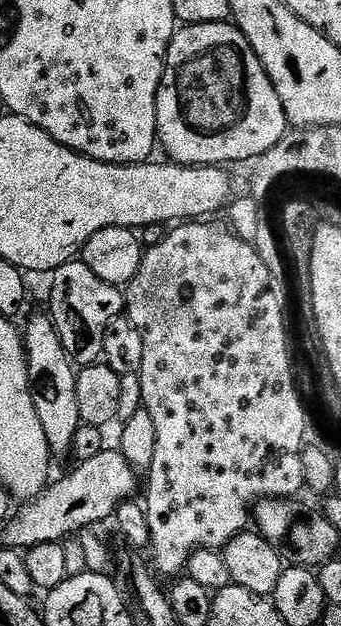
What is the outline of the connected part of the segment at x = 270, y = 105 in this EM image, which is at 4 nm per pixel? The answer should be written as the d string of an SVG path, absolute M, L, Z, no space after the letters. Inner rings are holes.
M232 22L191 23L174 33L157 94L159 147L172 162L183 167L248 164L279 145L290 127L275 85Z

